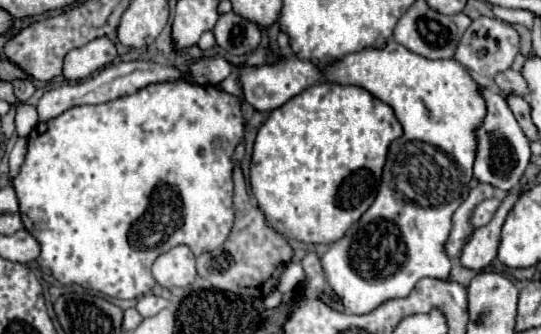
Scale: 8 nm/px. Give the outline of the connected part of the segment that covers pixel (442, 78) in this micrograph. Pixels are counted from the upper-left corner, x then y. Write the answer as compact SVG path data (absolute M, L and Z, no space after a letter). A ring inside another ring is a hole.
M389 39L381 49L367 47L343 57L327 67L325 75L317 71L315 63L305 63L291 55L259 69L233 67L223 57L201 59L191 65L191 77L199 85L219 85L236 70L241 75L247 103L261 113L279 109L317 79L329 79L367 89L387 103L403 125L403 137L389 147L383 181L373 205L321 257L325 279L349 313L369 313L389 297L407 297L423 277L447 279L451 261L445 257L445 241L451 231L451 215L469 193L473 149L477 145L473 129L485 117L485 101L461 63L455 59L431 61ZM393 179L401 179L403 187ZM405 187L413 189L413 193L405 193Z

